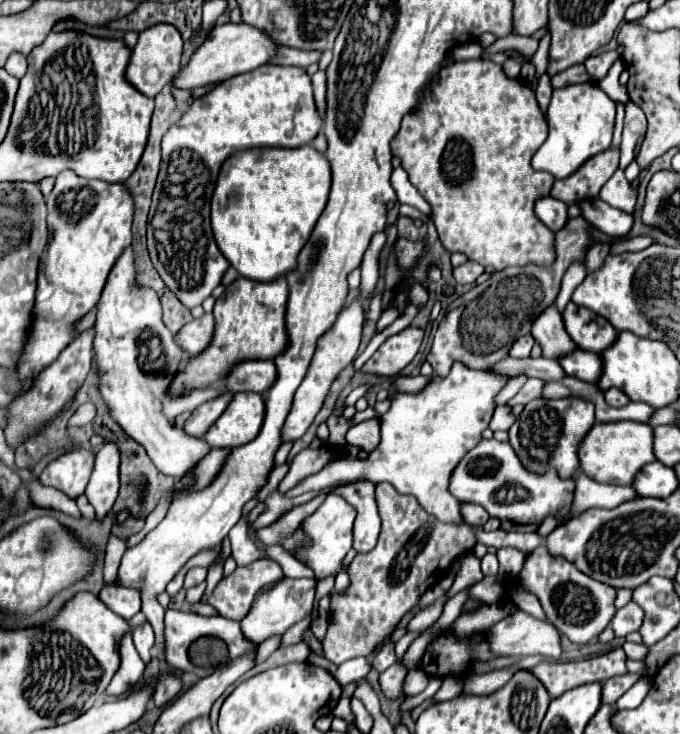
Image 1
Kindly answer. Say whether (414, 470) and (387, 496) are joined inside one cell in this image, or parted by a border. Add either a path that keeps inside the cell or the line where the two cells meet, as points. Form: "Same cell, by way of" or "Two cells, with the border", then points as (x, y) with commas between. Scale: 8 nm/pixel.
Two cells, with the border (376, 484), (390, 483), (398, 493), (414, 496), (424, 508), (424, 511), (427, 511), (433, 518), (440, 520), (440, 523), (459, 526), (465, 524)

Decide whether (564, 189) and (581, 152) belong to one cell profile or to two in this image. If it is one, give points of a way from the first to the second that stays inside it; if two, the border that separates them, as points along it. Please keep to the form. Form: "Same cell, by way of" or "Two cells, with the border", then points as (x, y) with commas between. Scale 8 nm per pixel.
Two cells, with the border (557, 180), (569, 177), (586, 163), (588, 159), (602, 154), (611, 148)

